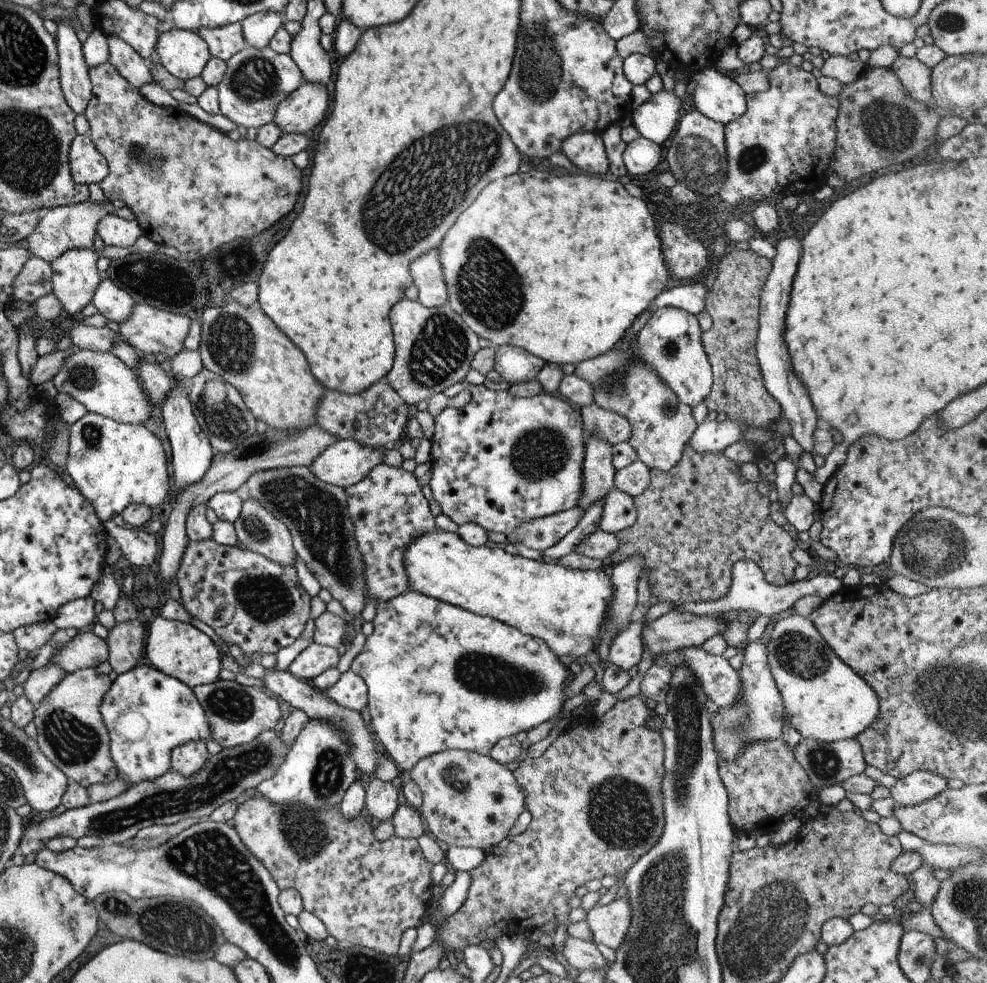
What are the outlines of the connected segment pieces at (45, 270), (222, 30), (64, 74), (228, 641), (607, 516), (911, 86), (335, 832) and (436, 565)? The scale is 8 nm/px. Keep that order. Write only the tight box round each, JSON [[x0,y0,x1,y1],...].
[[12,256,52,304],[195,22,247,61],[54,21,91,114],[176,539,309,656],[598,486,636,534],[890,55,934,108],[232,796,432,956],[403,529,613,657]]

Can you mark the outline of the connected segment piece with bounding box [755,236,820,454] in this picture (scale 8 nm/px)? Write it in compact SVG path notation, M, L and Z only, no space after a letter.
M785 237L777 240L772 267L764 282L758 304L758 327L756 332L756 359L767 392L779 403L781 412L790 424L790 436L803 451L812 452L812 432L820 424L805 385L795 374L790 363L787 347L784 345L784 316L788 307L790 288L797 270L800 255L797 238Z

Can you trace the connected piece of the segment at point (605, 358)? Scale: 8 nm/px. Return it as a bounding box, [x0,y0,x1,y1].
[573,341,698,471]

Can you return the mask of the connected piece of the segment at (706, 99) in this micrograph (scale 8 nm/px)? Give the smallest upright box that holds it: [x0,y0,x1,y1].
[690,66,744,125]

